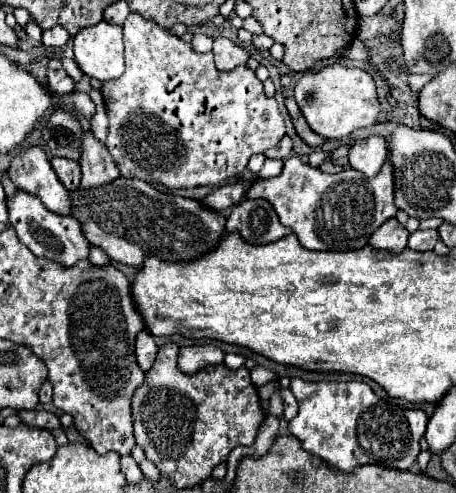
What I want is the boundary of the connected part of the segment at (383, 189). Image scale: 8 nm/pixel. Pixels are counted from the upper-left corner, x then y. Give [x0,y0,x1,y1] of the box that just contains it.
[247,156,397,250]

